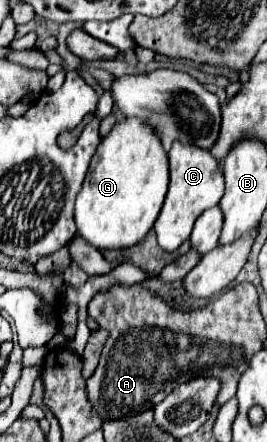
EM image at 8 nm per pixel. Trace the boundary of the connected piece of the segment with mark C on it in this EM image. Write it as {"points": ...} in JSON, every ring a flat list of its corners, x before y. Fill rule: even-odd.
{"points":[[174,142,168,152,168,162,170,162,170,188,160,210,160,216,154,224,154,232,158,236,160,248,166,252,174,252,184,240,188,240,196,218,206,208,216,206,220,194,224,192,224,178,220,172,216,172,218,162,210,156,210,152,198,146,184,146,180,142]]}

